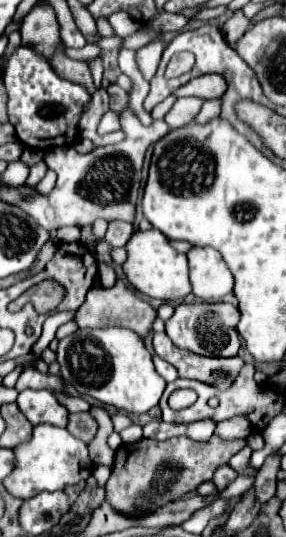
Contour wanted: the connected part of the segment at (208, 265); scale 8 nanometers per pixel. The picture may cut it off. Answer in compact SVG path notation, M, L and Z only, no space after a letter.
M192 247L188 253L192 293L206 301L218 303L224 295L232 293L234 275L212 247Z

